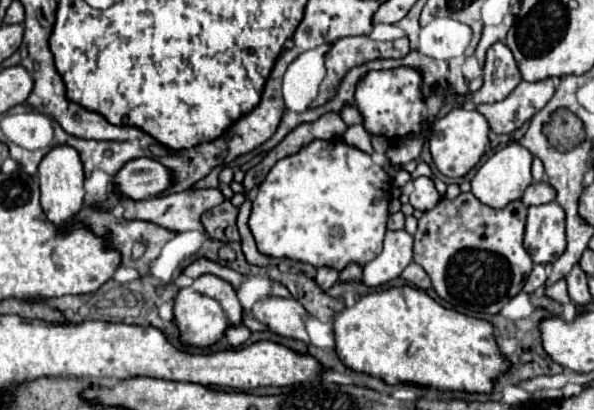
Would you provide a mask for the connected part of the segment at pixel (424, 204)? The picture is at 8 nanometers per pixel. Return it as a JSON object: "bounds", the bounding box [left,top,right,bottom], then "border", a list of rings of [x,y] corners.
{"bounds":[409,177,441,211],"border":[[[417,177],[413,181],[413,193],[409,195],[409,203],[419,209],[419,211],[429,211],[437,205],[437,201],[441,199],[433,181],[429,177]]]}

